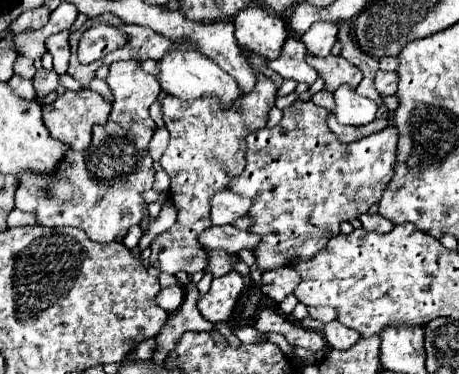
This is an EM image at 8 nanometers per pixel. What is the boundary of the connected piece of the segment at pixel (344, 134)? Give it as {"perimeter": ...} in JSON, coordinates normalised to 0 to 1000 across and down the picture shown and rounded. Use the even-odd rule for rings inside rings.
{"perimeter":[[[728,302],[715,313],[715,340],[719,340],[719,350],[736,366],[736,377],[741,382],[767,382],[767,377],[784,377],[784,372],[793,372],[793,366],[802,366],[802,361],[815,361],[815,356],[824,356],[824,350],[832,350],[841,334],[850,334],[850,318],[815,318],[810,329],[802,329],[802,334],[789,334],[789,340],[749,340],[749,334],[741,334],[736,324],[732,324],[732,313],[728,313]]]}

